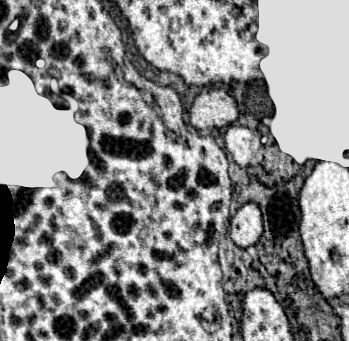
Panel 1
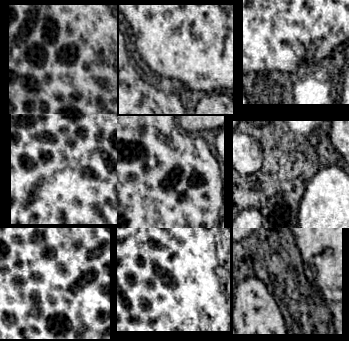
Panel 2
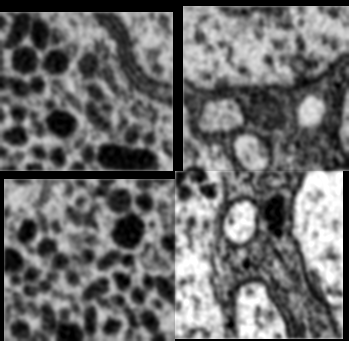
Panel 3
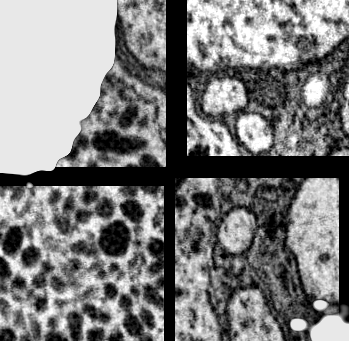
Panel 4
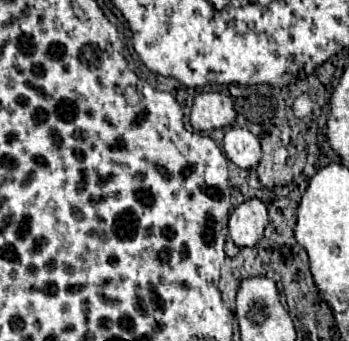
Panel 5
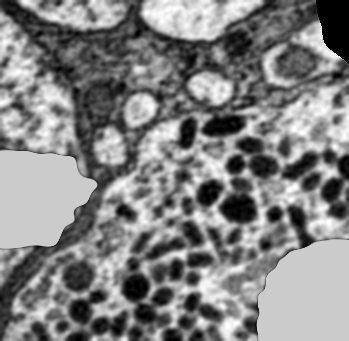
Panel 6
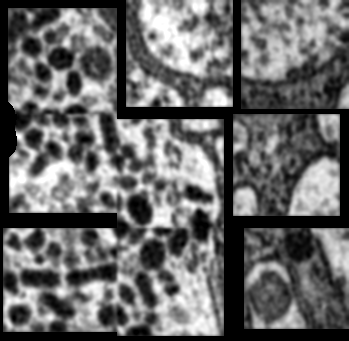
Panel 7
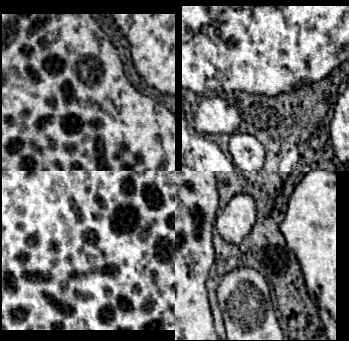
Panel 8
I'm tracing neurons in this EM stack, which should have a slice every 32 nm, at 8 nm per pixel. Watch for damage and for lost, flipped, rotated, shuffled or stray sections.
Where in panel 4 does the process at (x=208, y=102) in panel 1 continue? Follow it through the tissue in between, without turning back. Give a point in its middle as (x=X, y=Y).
(x=224, y=96)

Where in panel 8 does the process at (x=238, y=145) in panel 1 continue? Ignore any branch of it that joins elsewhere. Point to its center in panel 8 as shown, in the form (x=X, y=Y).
(x=248, y=153)

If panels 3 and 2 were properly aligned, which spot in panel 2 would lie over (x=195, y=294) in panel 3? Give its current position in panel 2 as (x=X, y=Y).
(x=198, y=286)

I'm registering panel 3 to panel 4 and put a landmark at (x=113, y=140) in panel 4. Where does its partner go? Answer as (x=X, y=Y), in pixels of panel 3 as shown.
(x=120, y=156)

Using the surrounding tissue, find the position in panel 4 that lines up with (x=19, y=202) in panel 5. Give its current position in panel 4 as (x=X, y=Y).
(x=8, y=217)

